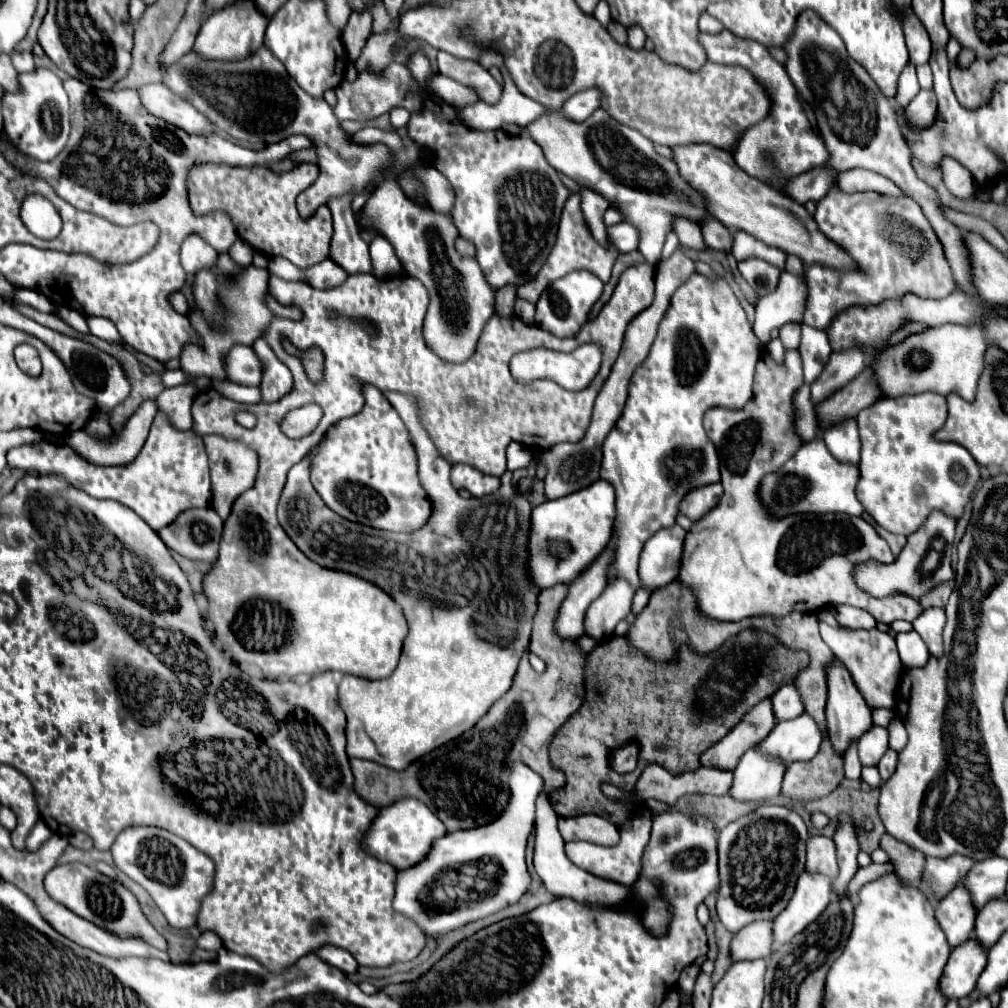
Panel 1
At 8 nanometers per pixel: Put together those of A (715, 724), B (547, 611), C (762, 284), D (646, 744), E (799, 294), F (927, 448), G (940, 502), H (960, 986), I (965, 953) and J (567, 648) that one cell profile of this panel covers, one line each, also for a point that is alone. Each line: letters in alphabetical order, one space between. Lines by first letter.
A D
B J
C
E
F G
H I

